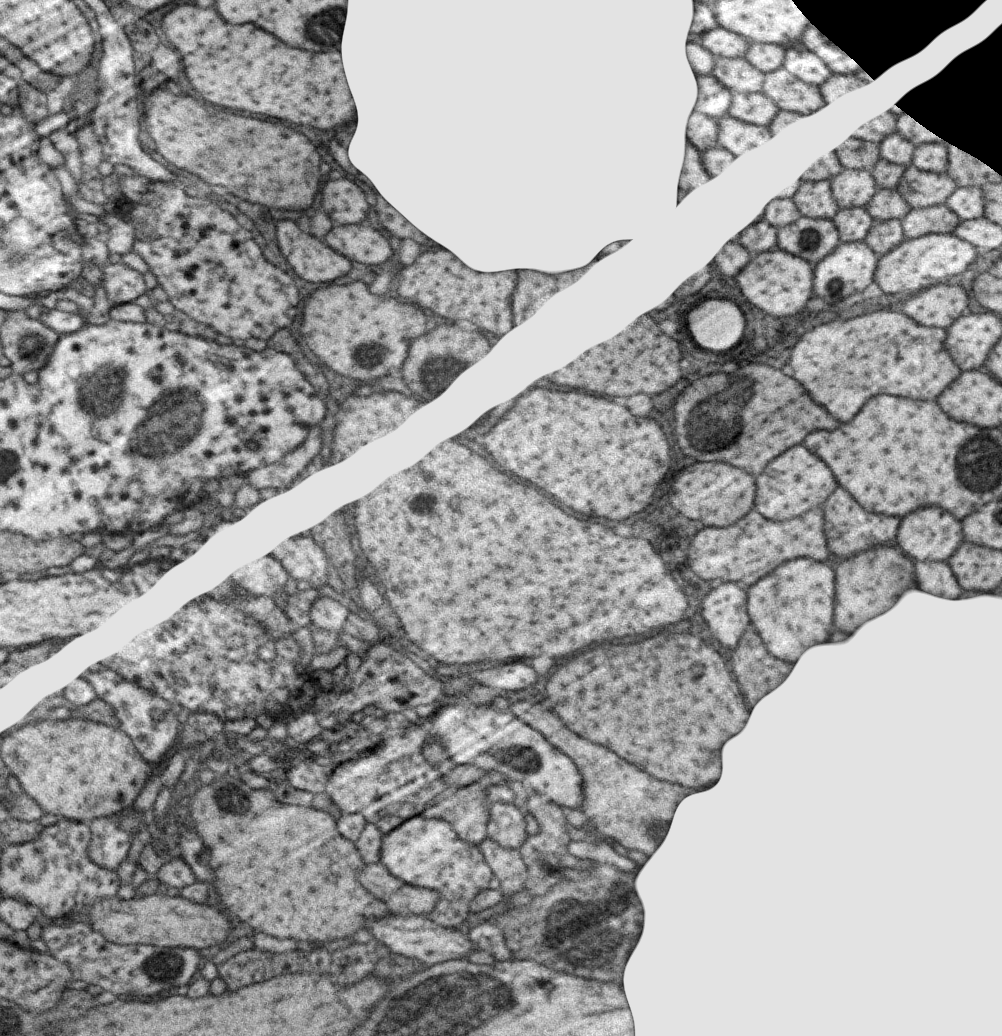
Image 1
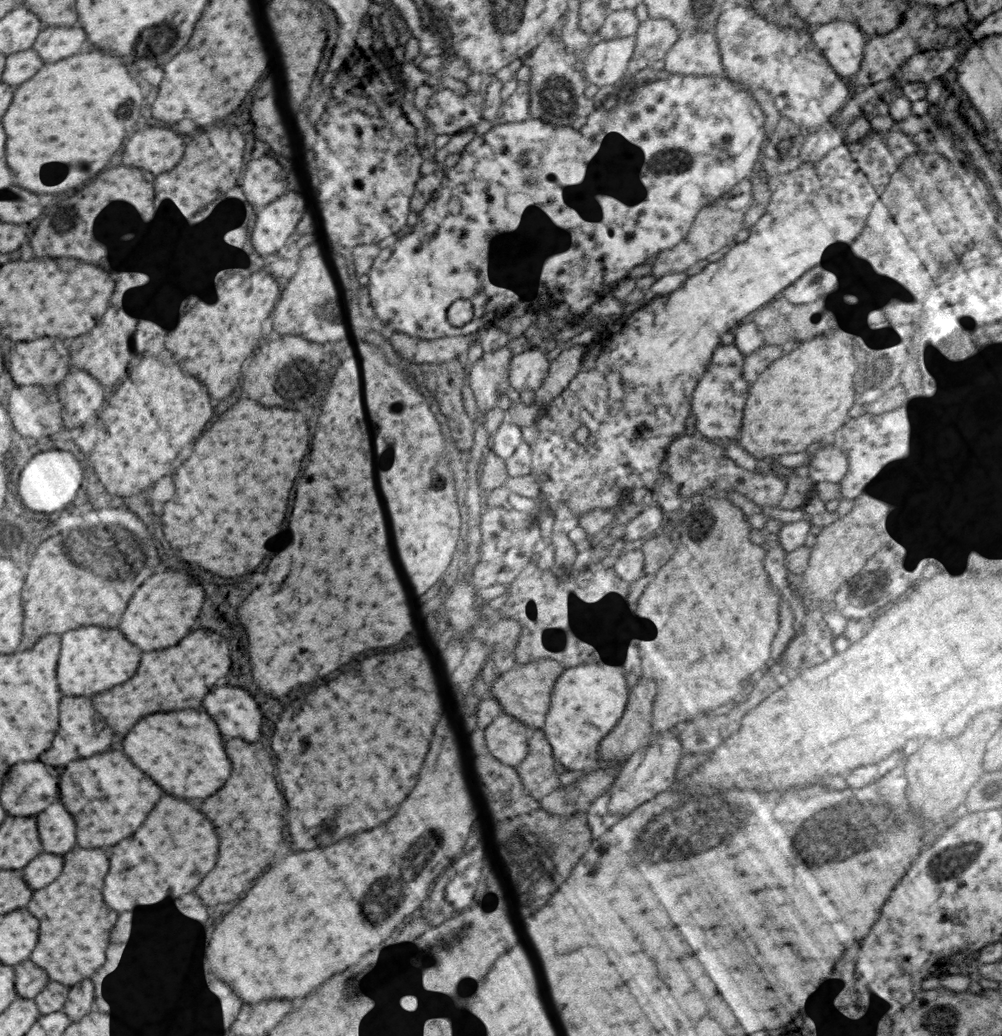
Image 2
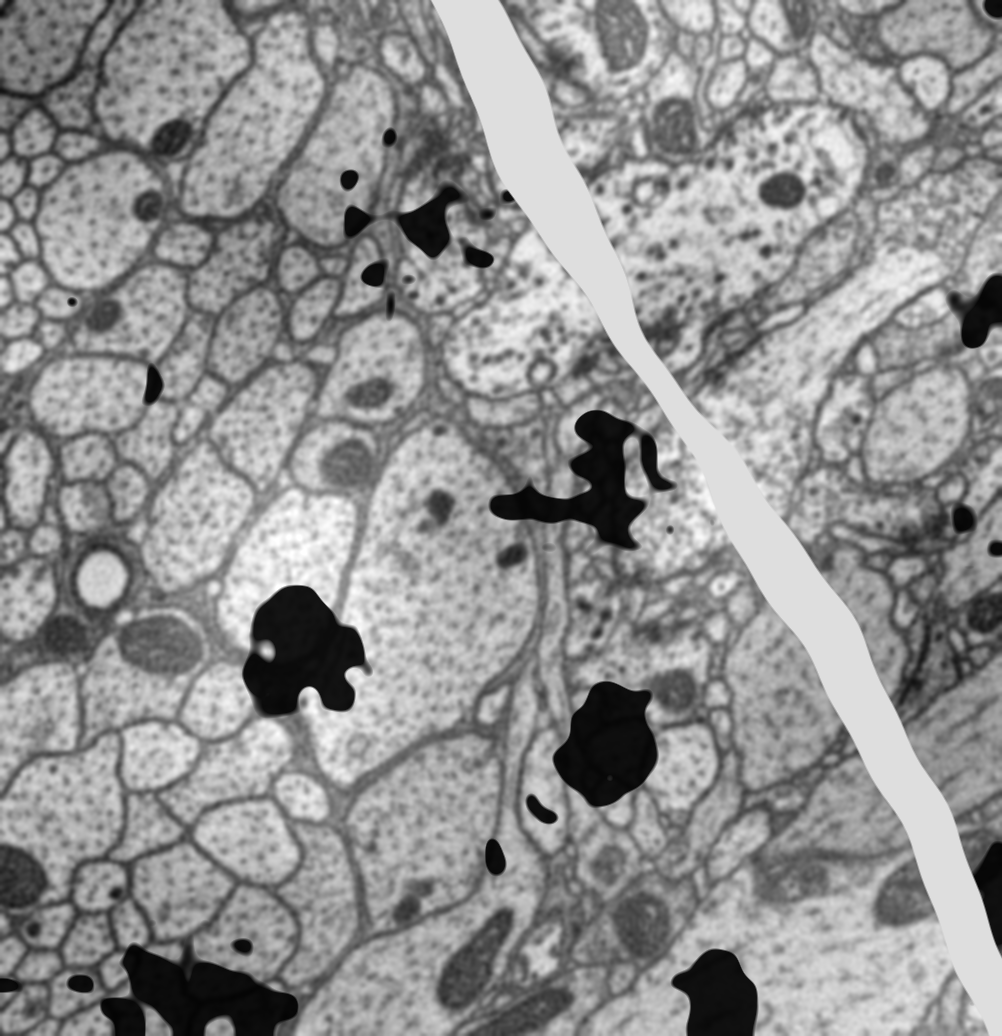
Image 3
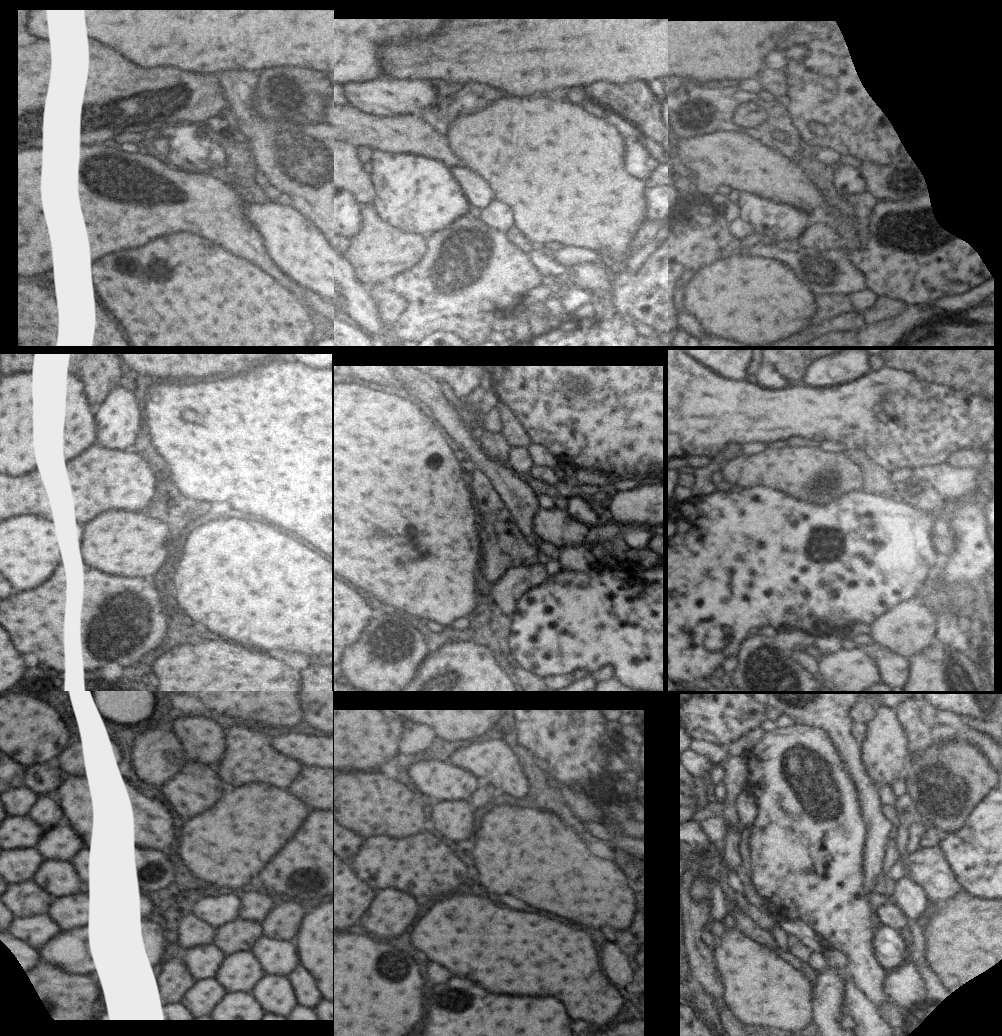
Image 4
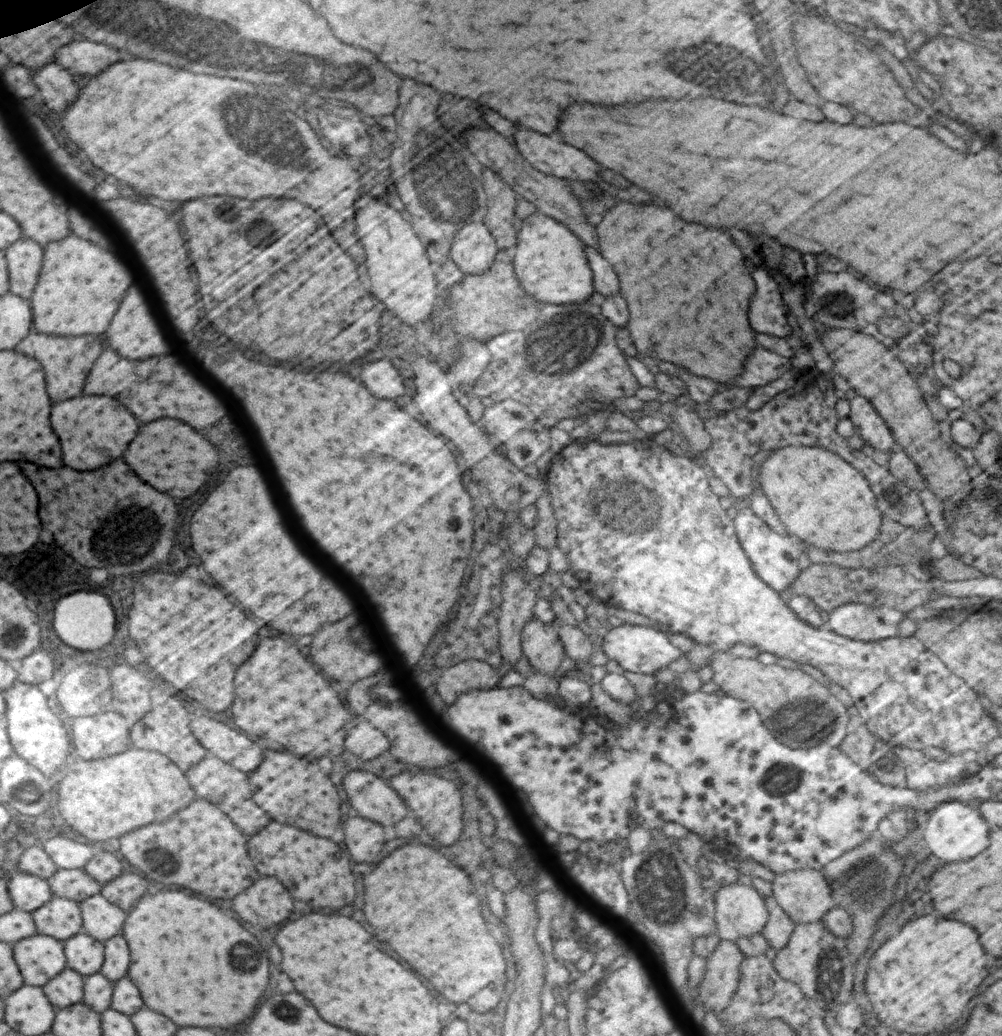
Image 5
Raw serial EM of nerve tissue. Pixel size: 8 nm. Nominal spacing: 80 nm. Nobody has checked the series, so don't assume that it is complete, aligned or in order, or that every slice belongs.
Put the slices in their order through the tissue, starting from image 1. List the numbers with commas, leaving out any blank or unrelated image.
1, 2, 3, 4, 5

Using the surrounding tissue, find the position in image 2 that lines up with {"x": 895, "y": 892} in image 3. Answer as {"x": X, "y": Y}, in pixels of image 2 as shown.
{"x": 799, "y": 844}

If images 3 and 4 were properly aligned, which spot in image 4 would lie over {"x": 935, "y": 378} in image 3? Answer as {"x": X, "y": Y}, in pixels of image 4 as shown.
{"x": 797, "y": 324}

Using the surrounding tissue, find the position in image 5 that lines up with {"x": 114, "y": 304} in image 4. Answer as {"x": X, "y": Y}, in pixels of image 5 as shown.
{"x": 198, "y": 250}

